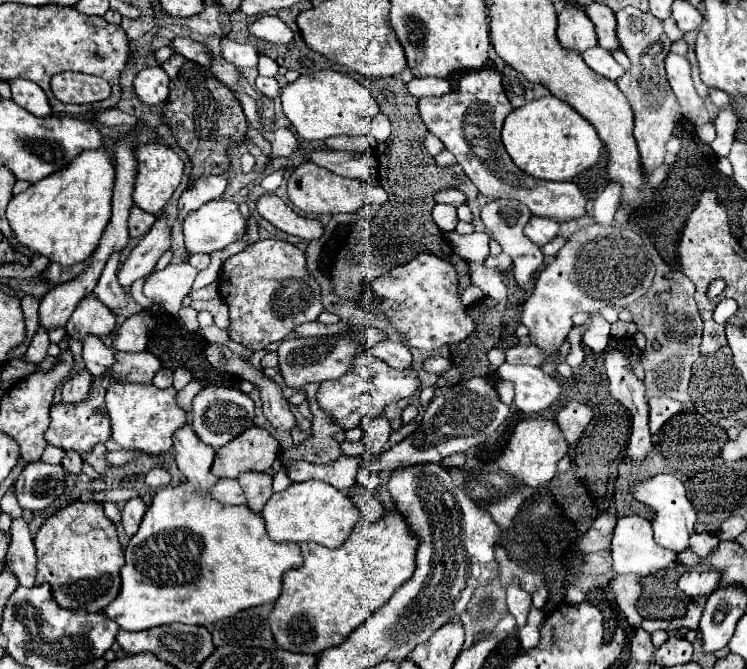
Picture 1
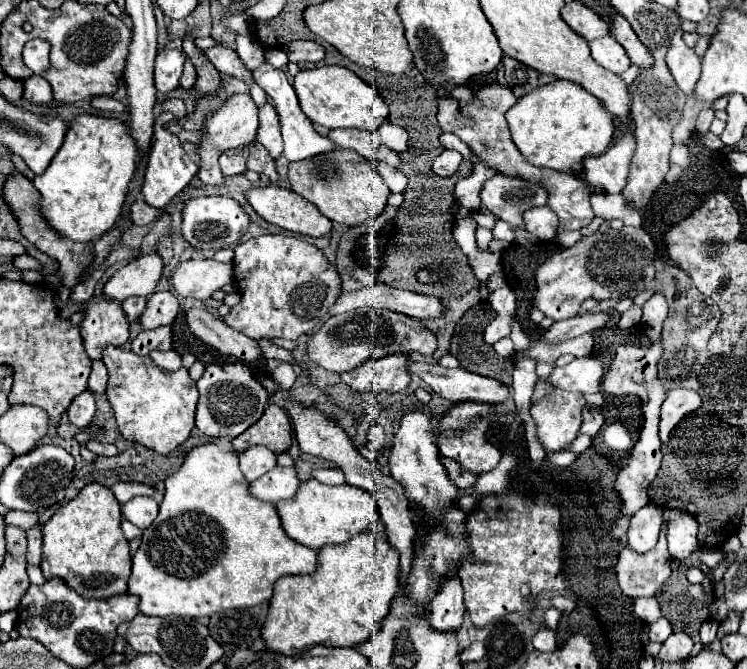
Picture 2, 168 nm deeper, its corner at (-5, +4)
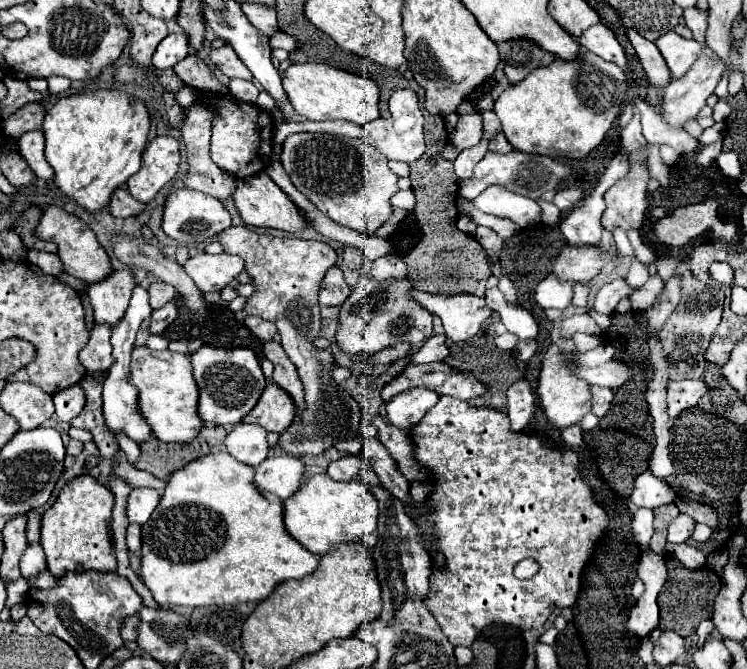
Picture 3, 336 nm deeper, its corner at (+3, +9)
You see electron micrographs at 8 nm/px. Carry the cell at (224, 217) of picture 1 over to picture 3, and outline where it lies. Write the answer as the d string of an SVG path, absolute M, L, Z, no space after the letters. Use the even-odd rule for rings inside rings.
M180 189L180 191L174 191L166 197L164 215L162 215L162 229L168 237L176 239L178 243L184 243L184 245L202 243L204 239L214 237L216 233L228 229L230 225L232 225L232 219L230 219L230 213L226 211L226 207L206 193L192 191L192 189Z

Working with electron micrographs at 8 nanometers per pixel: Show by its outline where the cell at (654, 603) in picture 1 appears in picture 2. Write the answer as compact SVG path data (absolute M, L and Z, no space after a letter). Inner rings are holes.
M692 554L692 556L686 558L686 560L674 560L674 558L672 558L672 560L670 560L672 574L670 574L668 582L658 590L656 600L658 600L658 604L660 604L662 614L664 614L664 616L668 618L668 622L672 624L674 632L686 632L686 634L690 634L694 640L698 640L698 628L700 628L700 624L710 618L710 614L708 614L708 602L712 602L712 598L714 598L714 586L712 586L708 580L706 580L704 584L700 584L700 586L690 584L690 582L686 580L686 570L688 570L692 564L698 566L698 568L702 568L704 572L708 572L708 566L702 564L696 554Z

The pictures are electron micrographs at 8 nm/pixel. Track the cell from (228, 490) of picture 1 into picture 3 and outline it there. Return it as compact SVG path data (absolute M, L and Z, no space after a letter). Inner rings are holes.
M292 455L268 457L256 469L256 485L264 491L288 499L304 479L304 461Z

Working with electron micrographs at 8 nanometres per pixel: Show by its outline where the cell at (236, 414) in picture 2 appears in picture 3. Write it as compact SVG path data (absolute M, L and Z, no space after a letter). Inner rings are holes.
M202 345L196 353L190 355L194 379L200 389L200 417L206 423L214 425L234 425L242 421L252 407L258 403L266 379L262 367L252 349L238 347L238 349L222 349L214 345Z

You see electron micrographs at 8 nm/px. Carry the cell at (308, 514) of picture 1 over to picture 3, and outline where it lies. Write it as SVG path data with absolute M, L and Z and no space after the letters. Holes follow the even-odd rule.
M314 475L292 497L284 501L284 523L288 533L300 545L304 545L310 553L322 557L340 543L352 543L376 531L378 501L360 479L340 483L330 479L328 475Z

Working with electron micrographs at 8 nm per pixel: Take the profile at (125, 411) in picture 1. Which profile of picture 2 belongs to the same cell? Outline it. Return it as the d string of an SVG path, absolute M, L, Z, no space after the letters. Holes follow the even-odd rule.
M116 346L104 348L102 362L108 368L106 394L114 410L118 430L126 440L144 444L158 454L170 454L190 436L190 430L194 428L198 390L186 368L164 372L152 362L152 358L136 356L130 350Z

